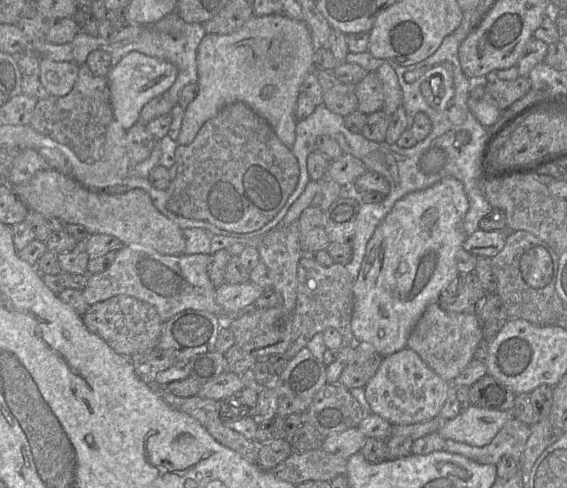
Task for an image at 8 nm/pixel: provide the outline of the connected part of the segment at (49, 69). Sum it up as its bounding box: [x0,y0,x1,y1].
[39,58,79,96]

